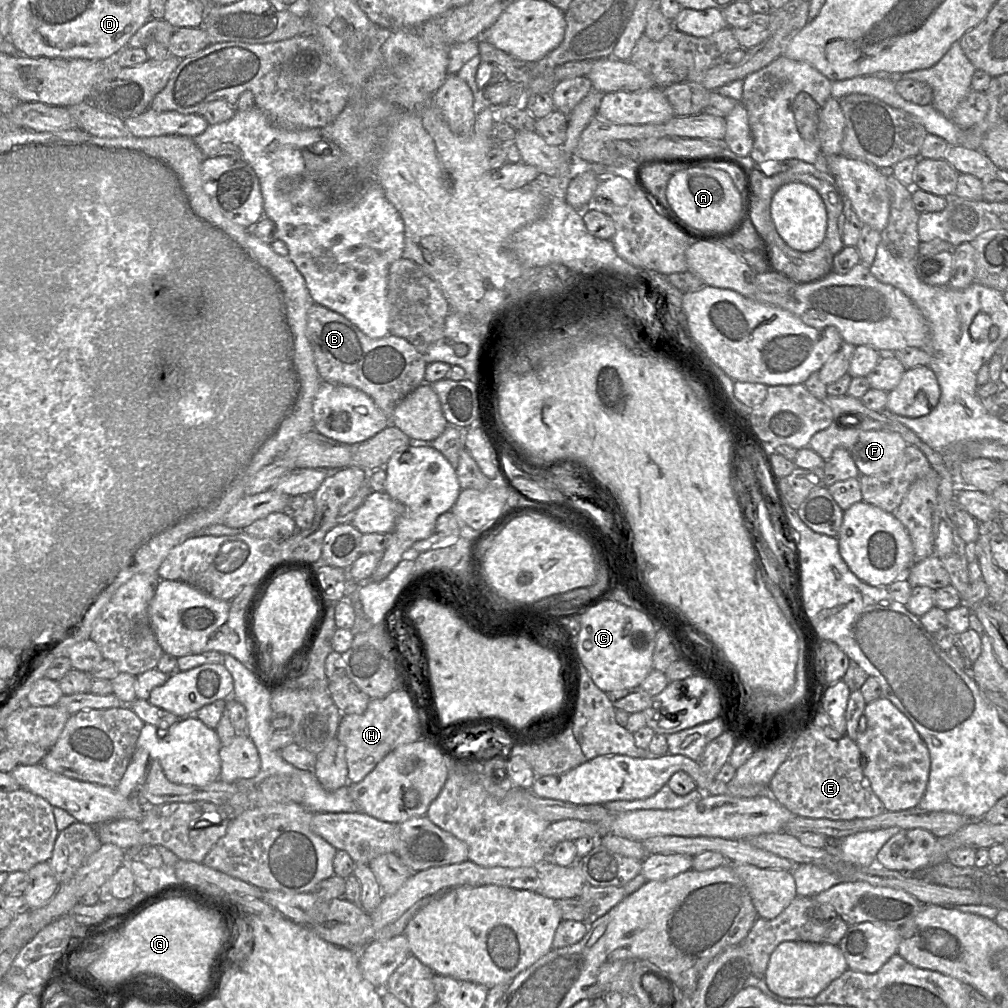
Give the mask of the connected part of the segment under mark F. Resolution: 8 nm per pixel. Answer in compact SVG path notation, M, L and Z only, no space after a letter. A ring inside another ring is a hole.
M833 421L826 429L815 433L808 447L819 454L824 460L830 459L836 448L845 448L851 455L860 475L874 475L891 470L908 446L904 438L896 433L882 430L860 430L839 427Z

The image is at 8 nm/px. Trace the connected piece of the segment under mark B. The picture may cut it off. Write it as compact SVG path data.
M314 303L307 313L306 335L313 349L318 372L323 380L352 386L363 391L390 418L390 423L396 405L425 381L427 363L423 354L406 339L392 334L372 339L343 315L319 304Z

